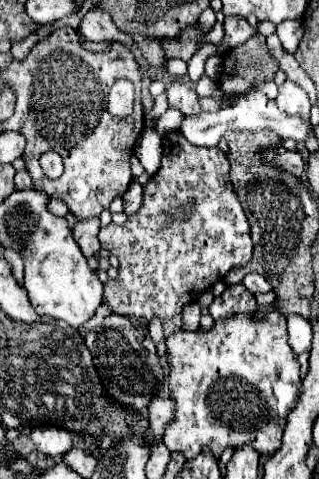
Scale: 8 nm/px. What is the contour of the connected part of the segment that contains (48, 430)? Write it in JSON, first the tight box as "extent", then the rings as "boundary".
{"extent":[31,427,73,459],"boundary":[[[35,427],[31,429],[31,439],[41,453],[55,459],[61,459],[61,455],[65,455],[73,447],[73,435],[69,435],[67,429],[61,427]]]}

